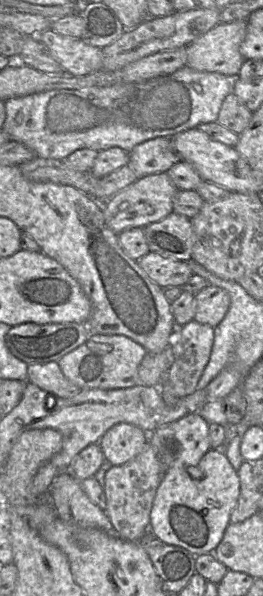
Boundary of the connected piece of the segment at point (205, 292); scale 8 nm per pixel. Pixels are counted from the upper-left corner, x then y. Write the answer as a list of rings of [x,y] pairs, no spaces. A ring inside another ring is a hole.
[[[207,285],[195,295],[194,320],[215,327],[225,317],[230,303],[230,295],[226,290]]]

